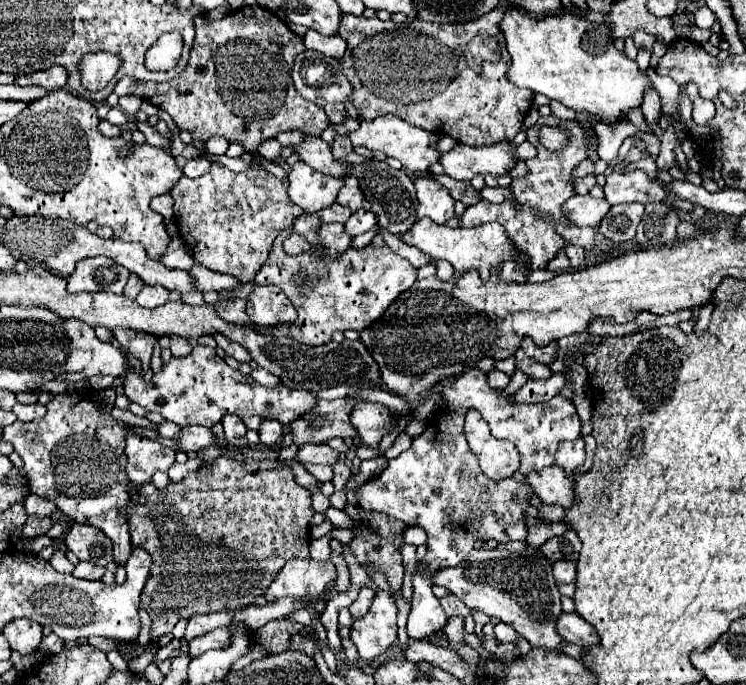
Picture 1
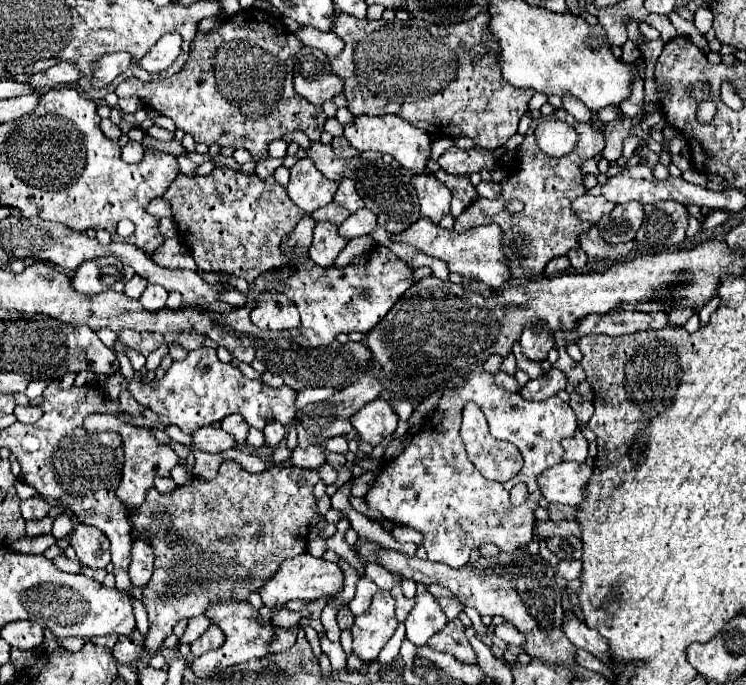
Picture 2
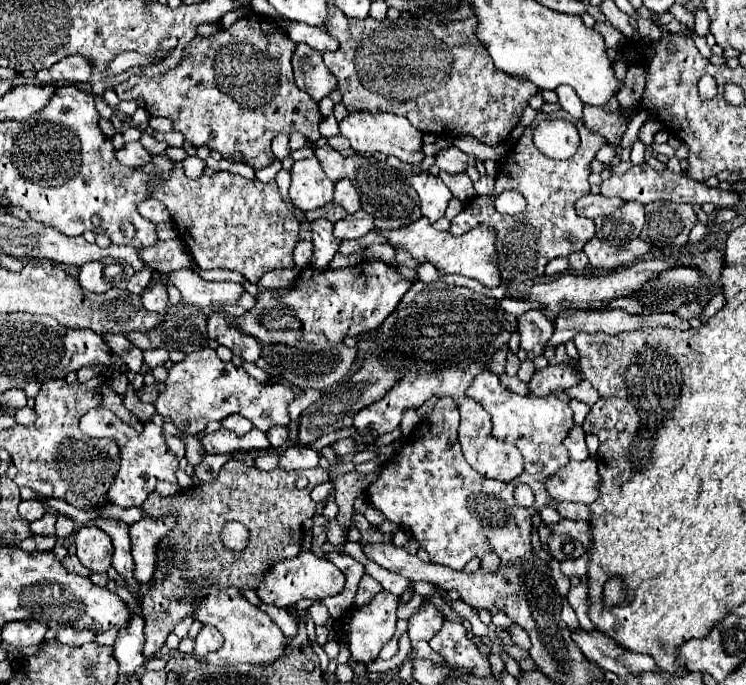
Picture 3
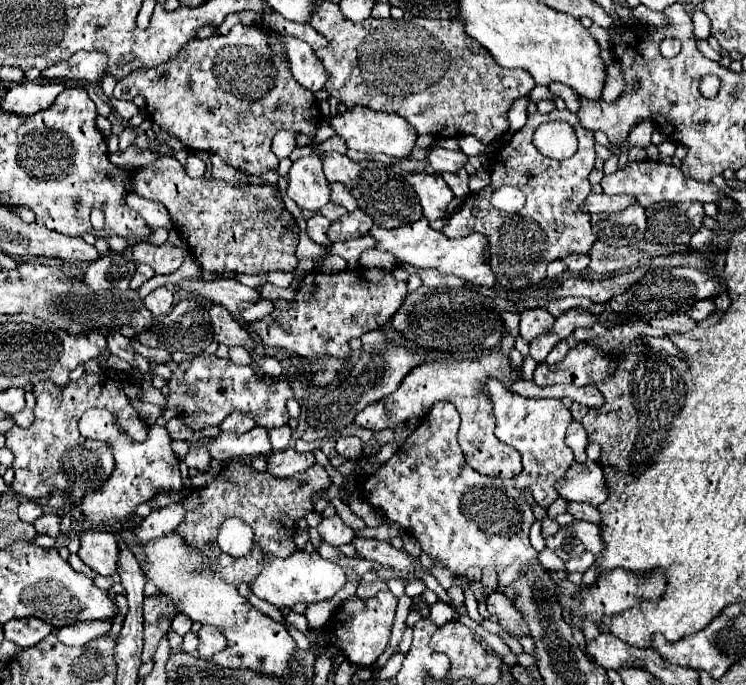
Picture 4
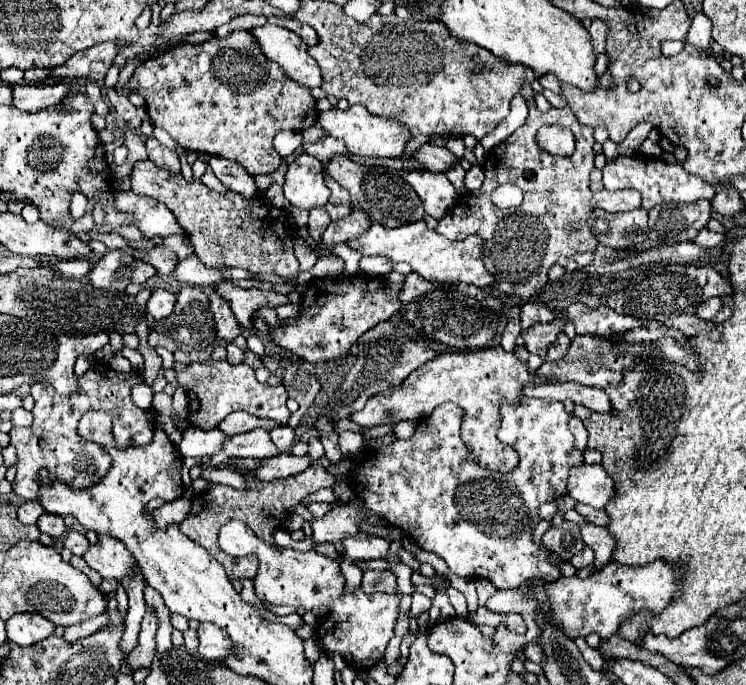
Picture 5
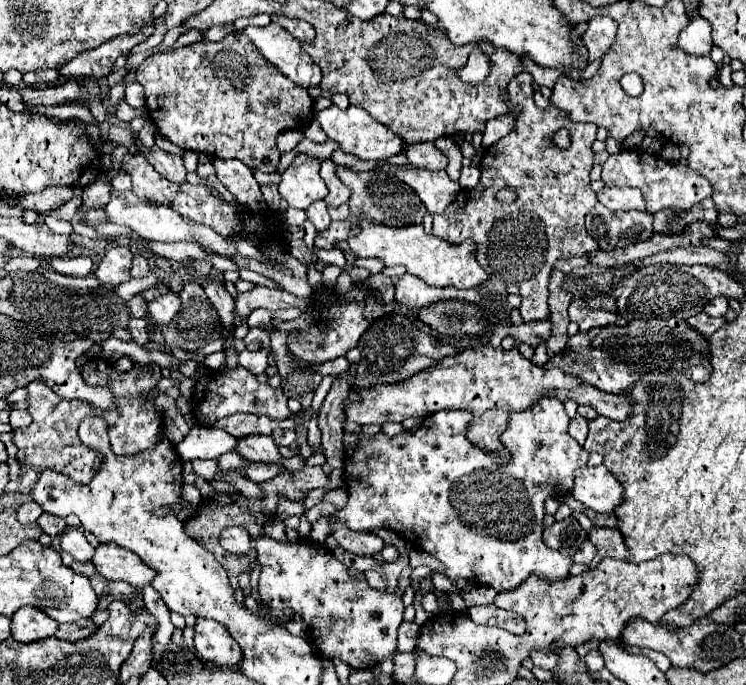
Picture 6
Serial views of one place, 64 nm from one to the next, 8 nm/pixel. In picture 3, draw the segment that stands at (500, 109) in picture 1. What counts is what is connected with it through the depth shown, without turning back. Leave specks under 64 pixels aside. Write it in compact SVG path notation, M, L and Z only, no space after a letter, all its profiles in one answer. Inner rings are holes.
M330 4L324 28L338 40L338 50L322 52L322 58L338 78L348 112L392 112L408 118L424 134L470 134L496 146L518 124L528 100L538 94L530 80L518 80L492 64L486 48L472 36L472 18L446 24L424 18L352 20Z

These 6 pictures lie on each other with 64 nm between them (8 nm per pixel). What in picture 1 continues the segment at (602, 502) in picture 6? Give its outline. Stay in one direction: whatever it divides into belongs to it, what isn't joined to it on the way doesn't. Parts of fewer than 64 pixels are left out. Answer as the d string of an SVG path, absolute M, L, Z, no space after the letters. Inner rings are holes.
M554 464L540 472L530 472L528 484L532 486L536 496L544 504L560 504L564 508L572 508L572 504L576 500L574 484L576 484L578 476L580 474L576 474L576 472L566 474L566 470L562 466Z

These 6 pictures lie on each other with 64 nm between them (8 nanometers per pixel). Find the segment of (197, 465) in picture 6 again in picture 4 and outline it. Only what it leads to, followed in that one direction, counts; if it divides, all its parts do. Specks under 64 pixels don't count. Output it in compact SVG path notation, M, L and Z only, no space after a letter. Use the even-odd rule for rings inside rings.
M256 426L246 434L220 432L216 436L216 444L212 444L210 448L210 456L218 462L246 456L268 456L268 454L272 454L272 444L268 440L268 430L262 426Z

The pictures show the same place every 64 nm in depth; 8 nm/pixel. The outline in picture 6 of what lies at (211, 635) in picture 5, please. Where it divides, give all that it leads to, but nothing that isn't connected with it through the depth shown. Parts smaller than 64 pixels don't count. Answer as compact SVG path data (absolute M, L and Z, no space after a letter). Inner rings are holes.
M198 618L194 630L196 630L194 648L200 660L216 666L228 666L228 668L244 660L244 654L238 648L238 642L232 640L230 632L216 620Z

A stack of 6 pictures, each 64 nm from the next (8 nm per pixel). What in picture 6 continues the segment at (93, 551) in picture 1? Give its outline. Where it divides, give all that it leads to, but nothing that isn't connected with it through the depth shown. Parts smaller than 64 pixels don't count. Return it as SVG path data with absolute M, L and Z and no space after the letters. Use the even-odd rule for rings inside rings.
M100 544L92 562L106 580L124 580L132 586L150 586L158 574L134 552L128 552L116 544Z

